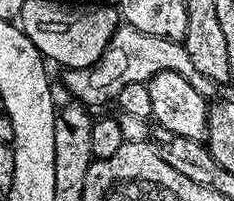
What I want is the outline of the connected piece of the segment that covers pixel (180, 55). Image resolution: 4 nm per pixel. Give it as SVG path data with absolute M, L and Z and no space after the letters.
M125 22L119 23L117 30L112 34L110 44L106 47L106 53L95 64L87 68L72 68L65 73L66 88L74 95L71 97L75 101L95 106L94 104L106 104L109 100L111 103L118 97L120 90L124 90L124 86L132 86L132 82L145 84L161 72L175 72L188 78L188 82L196 86L201 96L210 98L216 91L214 81L204 78L204 74L200 74L200 70L192 66L192 58L188 58L185 43L144 34Z

